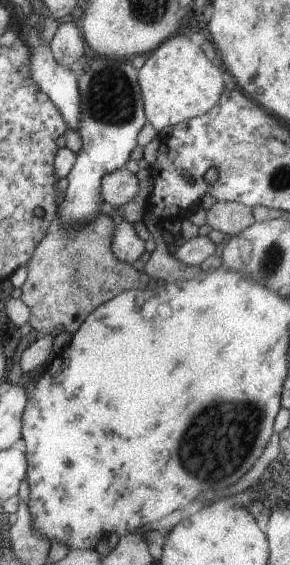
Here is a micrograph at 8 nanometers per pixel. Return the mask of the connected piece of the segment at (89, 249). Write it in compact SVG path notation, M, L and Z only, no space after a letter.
M99 213L95 219L83 228L64 228L57 215L50 221L43 239L35 246L26 263L26 278L20 285L19 299L30 309L28 323L37 331L38 337L51 333L53 329L67 331L73 335L98 305L115 297L125 290L145 290L150 277L138 272L131 266L116 259L111 251L111 238L114 232L111 216Z

